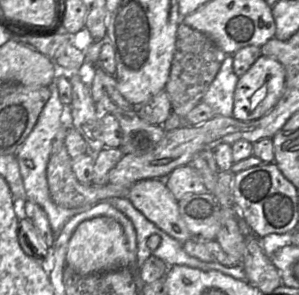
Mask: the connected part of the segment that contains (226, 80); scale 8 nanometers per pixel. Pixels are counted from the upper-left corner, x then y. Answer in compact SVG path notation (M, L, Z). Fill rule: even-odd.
M227 55L209 86L202 101L209 105L215 115L232 117L234 93L239 77L233 71L233 56Z

